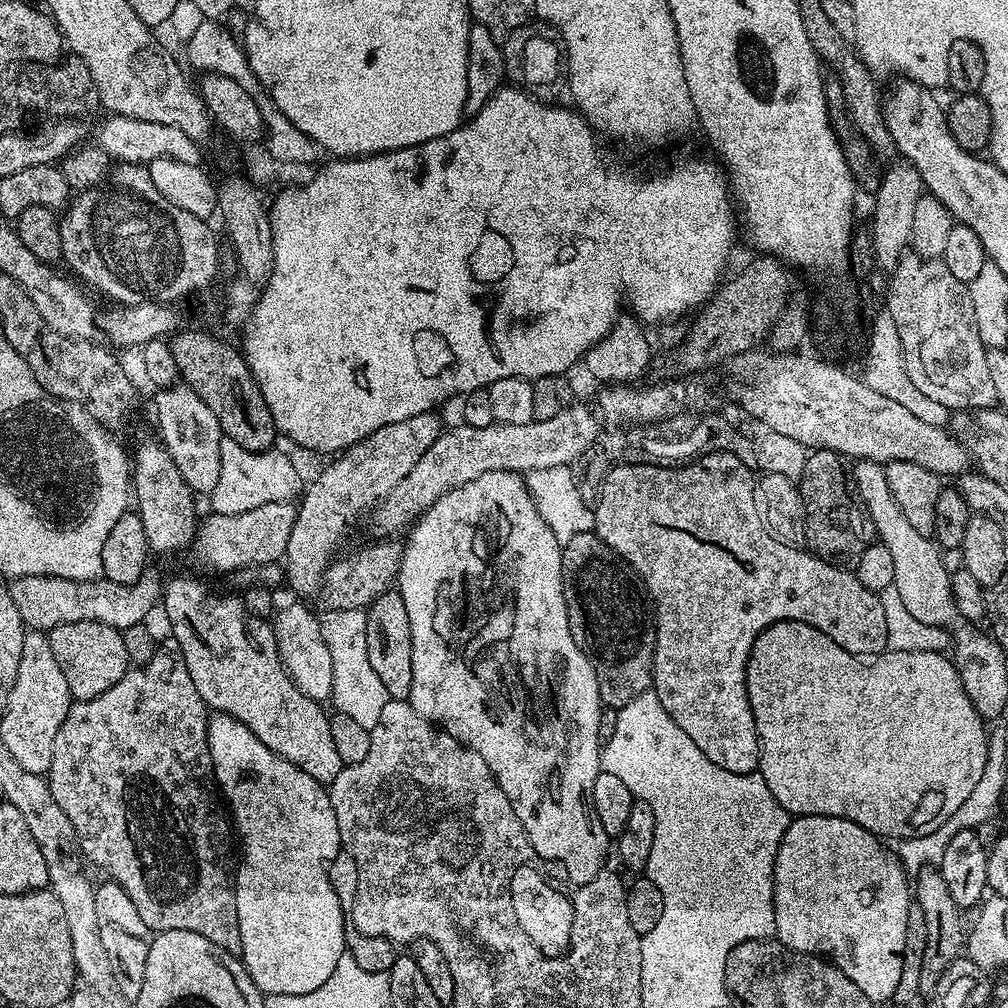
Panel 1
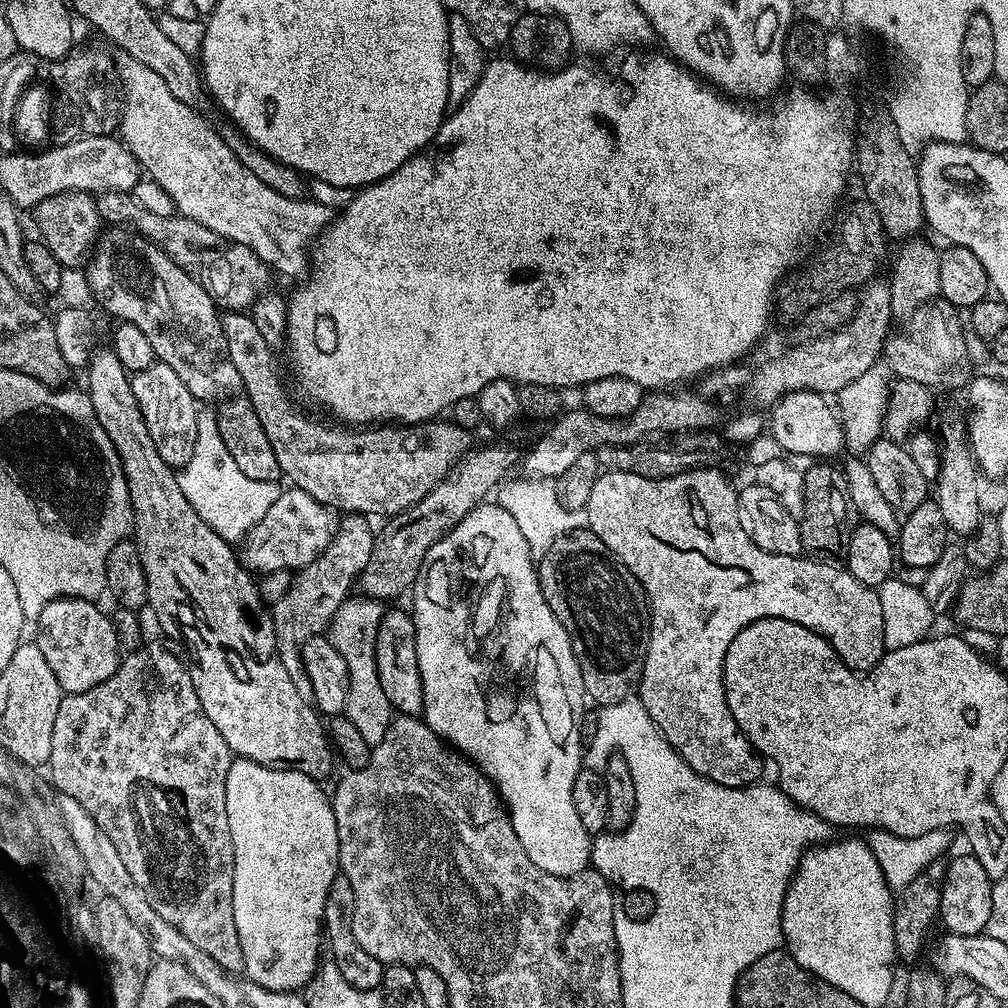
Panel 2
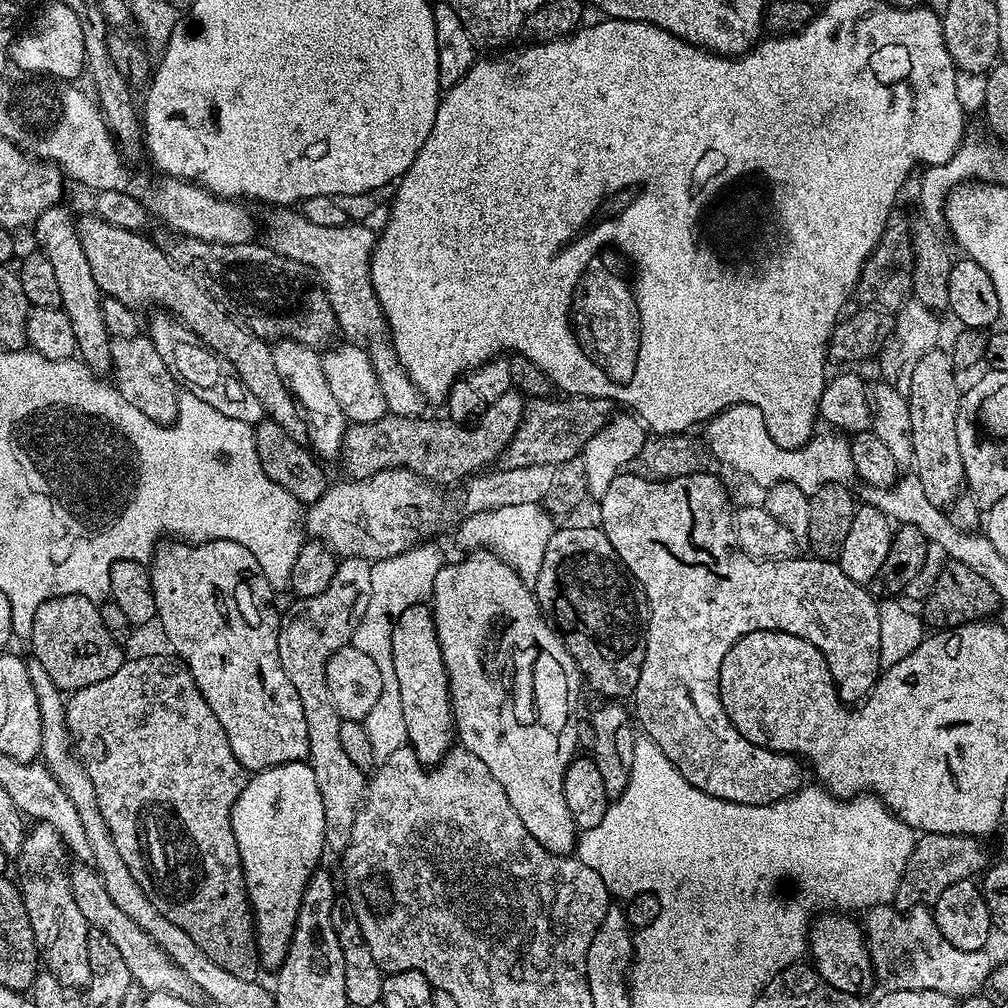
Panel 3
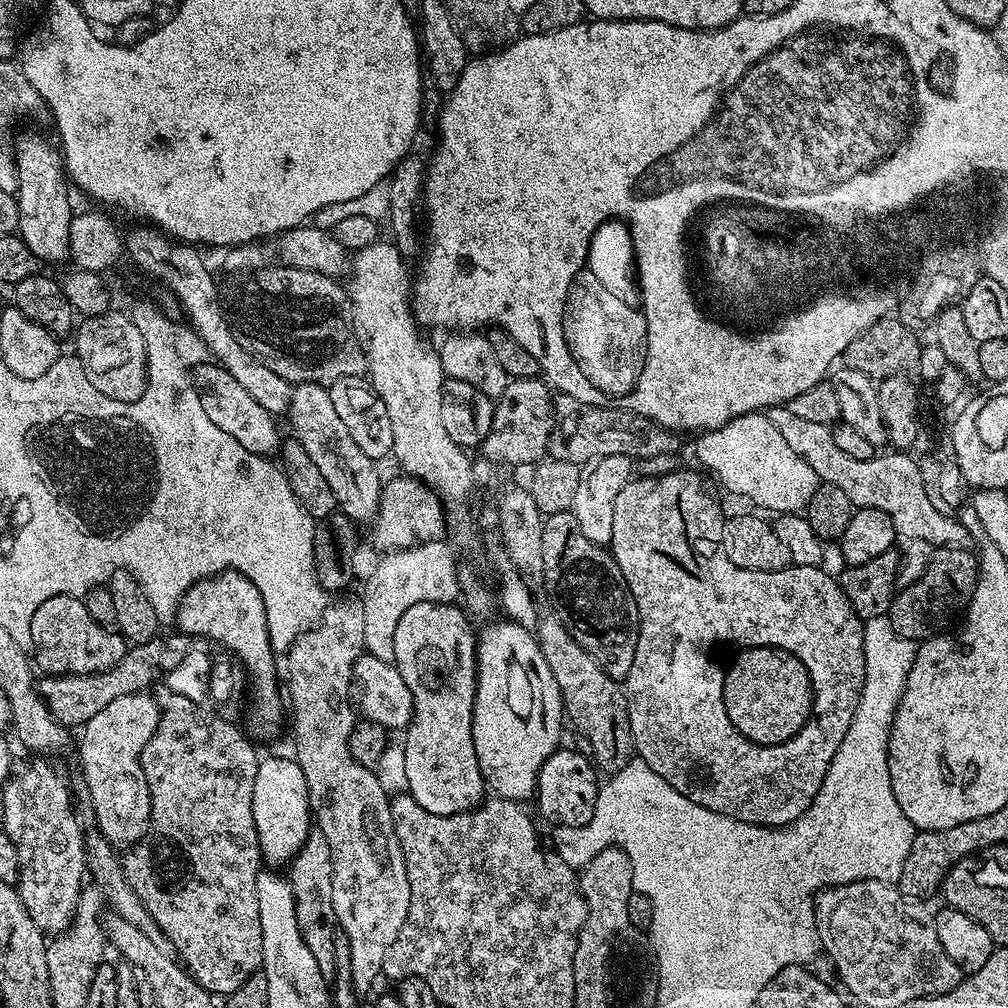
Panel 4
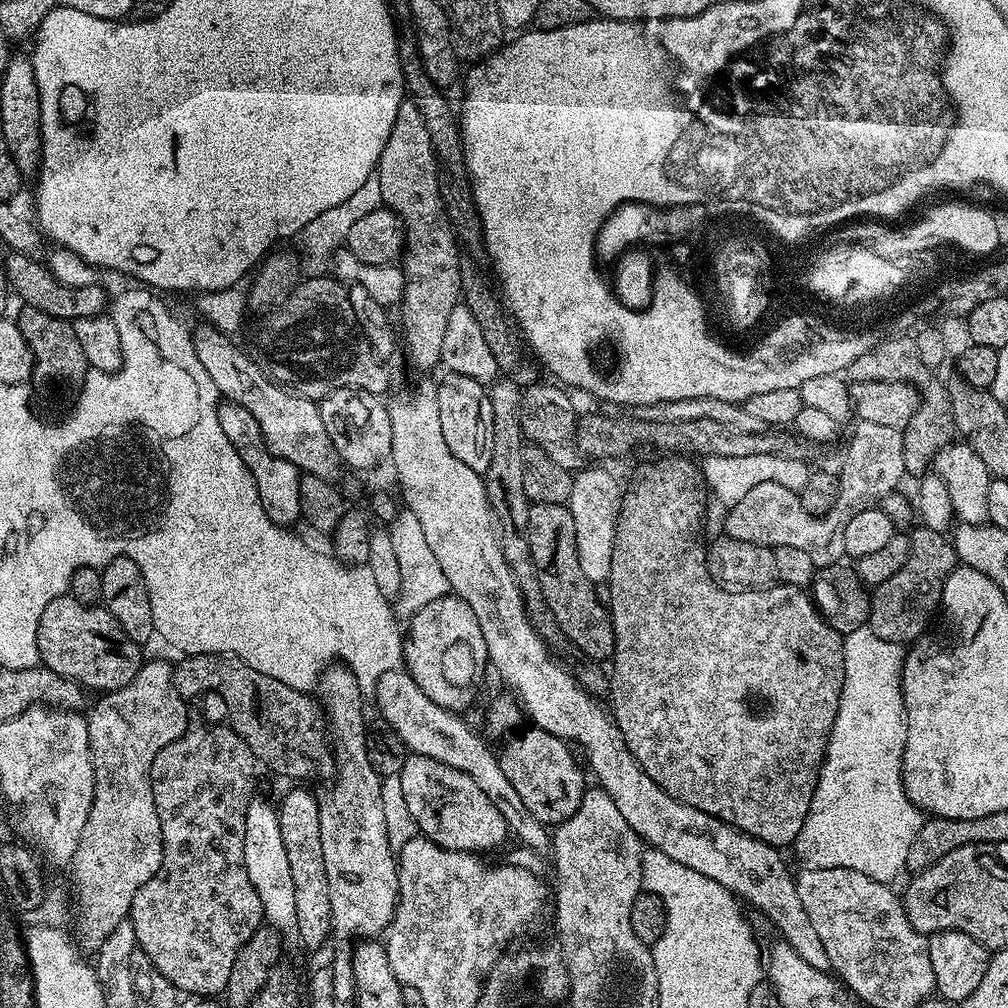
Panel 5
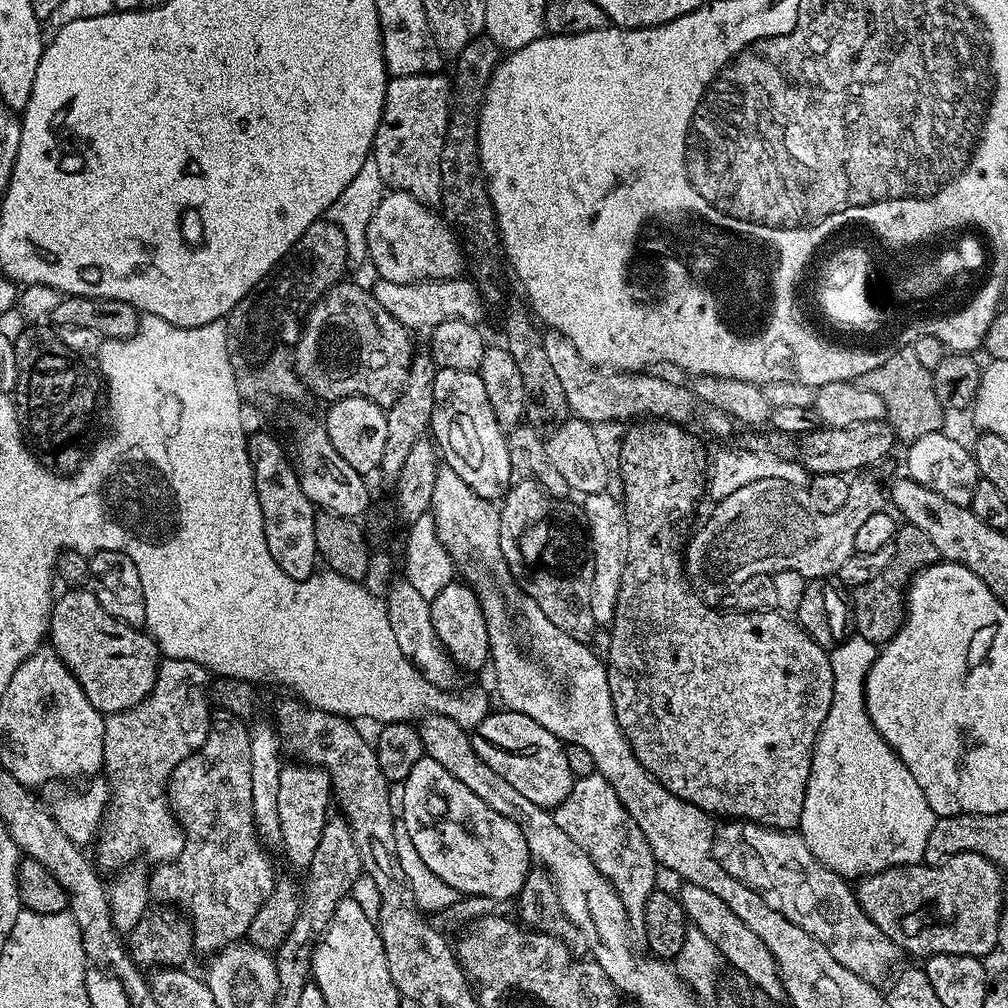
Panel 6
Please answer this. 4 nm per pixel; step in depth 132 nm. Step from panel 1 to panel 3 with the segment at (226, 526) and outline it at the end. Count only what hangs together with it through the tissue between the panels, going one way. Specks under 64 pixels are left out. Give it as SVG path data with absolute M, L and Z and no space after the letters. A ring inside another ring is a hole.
M391 468L379 472L370 480L345 479L345 484L333 483L306 512L307 535L313 540L321 540L330 551L340 558L375 562L394 558L407 552L413 546L427 541L444 524L444 496L437 485L418 476L409 468Z

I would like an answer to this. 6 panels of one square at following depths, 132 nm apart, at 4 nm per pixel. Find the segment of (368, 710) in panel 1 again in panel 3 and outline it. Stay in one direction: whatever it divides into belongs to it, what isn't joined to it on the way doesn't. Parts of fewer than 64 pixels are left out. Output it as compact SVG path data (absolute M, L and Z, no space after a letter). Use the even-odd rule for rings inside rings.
M423 543L421 546L414 546L407 552L398 554L394 558L378 560L372 564L370 570L370 602L366 605L366 614L358 622L358 626L352 635L351 647L362 650L378 666L378 674L382 674L382 694L378 694L378 702L370 709L370 714L366 714L363 726L366 735L370 737L370 747L374 750L374 758L378 762L383 762L394 754L394 750L402 750L408 744L406 734L406 717L402 715L402 694L398 694L398 678L394 674L394 654L392 653L392 623L402 614L402 610L410 610L410 606L423 604L431 597L434 578L438 578L438 570L444 567L445 557L440 557L440 552L436 548L431 548L431 543Z

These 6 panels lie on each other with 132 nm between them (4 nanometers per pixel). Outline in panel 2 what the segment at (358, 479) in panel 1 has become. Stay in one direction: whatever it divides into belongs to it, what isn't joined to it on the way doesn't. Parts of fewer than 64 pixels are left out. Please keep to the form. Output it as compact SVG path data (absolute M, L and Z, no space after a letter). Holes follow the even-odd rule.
M352 514L348 517L350 518L345 524L343 521L339 525L336 537L332 540L331 546L327 548L322 556L316 557L314 562L310 562L305 568L299 569L295 573L292 588L286 590L286 594L282 594L279 602L271 605L270 608L274 630L276 631L276 646L280 650L282 664L286 666L286 672L290 674L290 678L294 678L294 686L298 686L301 694L307 697L311 697L312 687L310 686L310 678L304 672L304 663L300 657L300 649L303 648L304 643L310 638L329 631L332 619L338 614L342 602L346 602L348 597L353 595L360 575L366 570L366 566L370 562L372 551L376 545L377 533L375 531L372 532L371 526L364 521L367 519L360 514Z

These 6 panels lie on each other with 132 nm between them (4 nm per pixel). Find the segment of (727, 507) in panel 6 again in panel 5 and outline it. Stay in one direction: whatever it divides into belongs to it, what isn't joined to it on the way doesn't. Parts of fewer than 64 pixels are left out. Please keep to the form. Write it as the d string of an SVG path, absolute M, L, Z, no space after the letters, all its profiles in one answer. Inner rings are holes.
M860 420L857 423L856 433L848 444L848 457L844 460L844 472L839 473L840 489L838 490L838 502L825 516L815 516L805 510L798 502L798 496L793 489L786 486L778 486L778 482L762 482L746 494L737 504L727 509L728 517L724 520L724 526L728 530L727 535L735 540L762 544L770 549L782 546L794 546L794 550L806 550L810 558L818 566L841 563L845 559L844 547L846 546L846 526L854 514L862 514L862 510L875 508L883 501L884 497L893 495L900 484L900 479L906 476L904 471L904 459L902 458L902 446L904 445L904 433L894 426L878 426L878 422L866 422Z

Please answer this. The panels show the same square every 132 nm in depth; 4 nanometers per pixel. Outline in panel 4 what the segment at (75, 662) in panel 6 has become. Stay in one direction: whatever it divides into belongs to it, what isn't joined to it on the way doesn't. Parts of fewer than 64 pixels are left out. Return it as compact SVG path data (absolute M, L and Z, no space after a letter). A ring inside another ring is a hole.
M78 596L46 598L46 602L34 610L30 638L31 651L39 671L50 676L90 675L108 671L122 659L126 651L126 641L119 631L96 622L83 599Z

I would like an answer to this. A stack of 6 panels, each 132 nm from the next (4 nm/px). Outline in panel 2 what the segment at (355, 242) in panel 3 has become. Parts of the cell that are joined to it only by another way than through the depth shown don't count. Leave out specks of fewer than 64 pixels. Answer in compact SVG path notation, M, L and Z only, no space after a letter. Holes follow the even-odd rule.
M120 54L115 57L115 68L119 73L119 87L122 89L119 135L140 161L141 169L151 179L158 181L164 192L171 197L179 215L193 225L196 223L209 228L214 235L224 239L221 241L241 244L254 250L260 260L275 271L277 268L282 275L303 277L310 268L310 249L314 241L334 219L333 209L311 198L295 200L271 189L239 161L221 133L212 129L199 116L200 112L195 107L178 101L170 94L161 75L150 70L143 62Z

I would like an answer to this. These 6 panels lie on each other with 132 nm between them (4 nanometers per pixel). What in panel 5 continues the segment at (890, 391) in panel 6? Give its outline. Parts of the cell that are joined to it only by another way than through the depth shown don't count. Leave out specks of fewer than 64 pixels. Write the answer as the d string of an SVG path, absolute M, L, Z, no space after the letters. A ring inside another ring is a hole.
M911 335L893 336L874 346L872 350L866 350L862 358L856 358L850 362L846 369L849 381L857 380L907 380L920 392L920 405L910 418L910 422L902 430L904 433L904 445L902 446L902 458L904 459L905 473L914 474L919 478L933 467L936 455L947 448L949 444L957 439L956 419L954 410L950 406L950 394L942 379L935 380L933 369L928 368L918 358L918 346Z

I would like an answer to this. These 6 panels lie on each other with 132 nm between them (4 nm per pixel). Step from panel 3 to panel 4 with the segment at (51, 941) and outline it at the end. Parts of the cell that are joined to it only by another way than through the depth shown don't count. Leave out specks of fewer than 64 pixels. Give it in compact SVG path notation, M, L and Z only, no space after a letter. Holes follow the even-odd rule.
M36 758L29 768L24 768L15 773L3 785L4 796L2 796L2 802L6 806L6 818L2 822L2 831L14 841L14 846L18 846L18 860L20 862L20 883L18 885L18 891L22 902L26 906L26 910L30 914L30 918L34 918L34 922L40 928L41 932L45 934L59 934L66 932L71 924L74 923L76 918L76 911L78 910L78 902L80 901L80 894L85 887L86 881L86 832L85 829L80 829L80 820L76 817L76 808L72 805L72 792L68 789L68 780L55 768L52 764L47 764L47 759Z

